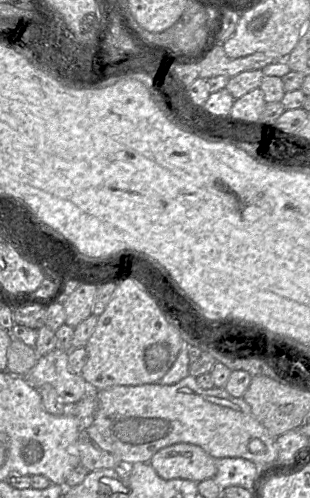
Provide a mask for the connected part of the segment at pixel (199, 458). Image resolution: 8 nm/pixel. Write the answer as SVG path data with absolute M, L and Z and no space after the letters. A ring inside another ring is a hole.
M176 443L158 450L149 464L164 480L186 479L201 482L217 473L216 458L191 443Z

